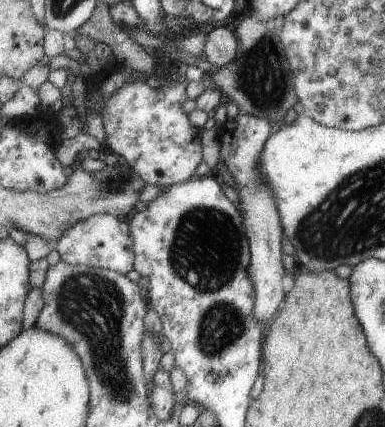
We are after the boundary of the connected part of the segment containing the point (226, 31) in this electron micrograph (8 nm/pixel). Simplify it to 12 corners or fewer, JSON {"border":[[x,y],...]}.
{"border":[[232,26],[206,34],[201,57],[219,68],[235,58]]}

